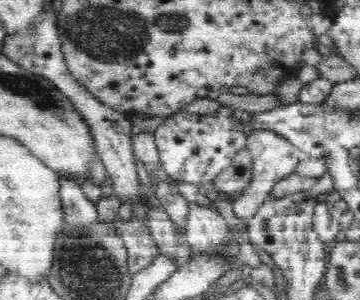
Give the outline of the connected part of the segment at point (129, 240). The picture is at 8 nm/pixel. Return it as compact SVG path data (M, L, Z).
M117 215L112 222L127 249L126 263L131 276L145 270L161 254L157 240L150 233L150 229L147 225L142 224L137 217L121 221Z

